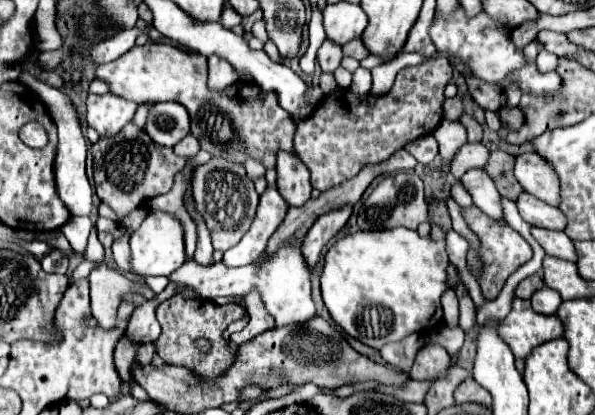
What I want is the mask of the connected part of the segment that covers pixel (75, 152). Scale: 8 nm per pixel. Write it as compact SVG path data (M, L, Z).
M26 73L20 77L20 81L24 85L28 85L48 105L50 115L58 127L58 153L56 153L56 165L54 165L58 195L66 203L66 207L72 215L88 217L92 211L92 189L90 189L90 183L86 177L86 139L82 135L82 127L80 127L76 109L74 109L72 101L68 99L68 95L62 93L60 89L54 89L54 87L34 79L32 75L26 75Z

